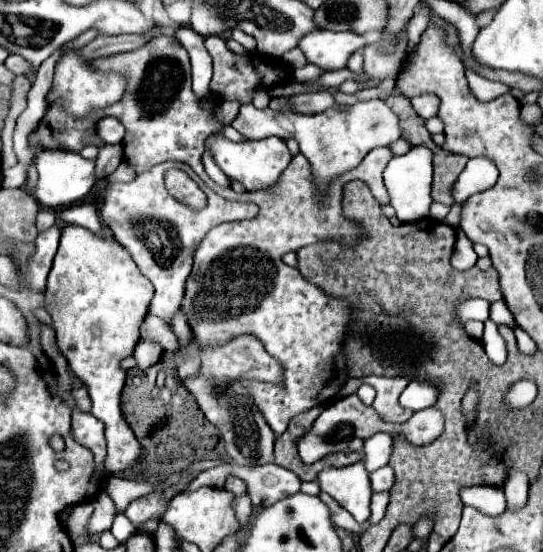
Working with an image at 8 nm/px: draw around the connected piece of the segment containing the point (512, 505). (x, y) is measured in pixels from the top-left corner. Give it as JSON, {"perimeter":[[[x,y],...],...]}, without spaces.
{"perimeter":[[[513,471],[509,475],[509,481],[505,483],[507,487],[503,489],[505,491],[505,499],[507,499],[507,507],[509,509],[521,509],[525,503],[527,503],[527,477],[525,473],[521,471]]]}

